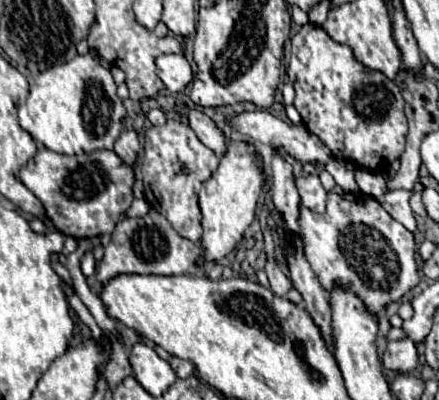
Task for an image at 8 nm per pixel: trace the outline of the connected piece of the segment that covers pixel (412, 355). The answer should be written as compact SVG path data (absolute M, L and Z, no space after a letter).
M403 338L397 342L387 342L385 354L383 354L383 366L397 372L411 372L419 364L419 354L415 348L415 342L411 338Z

